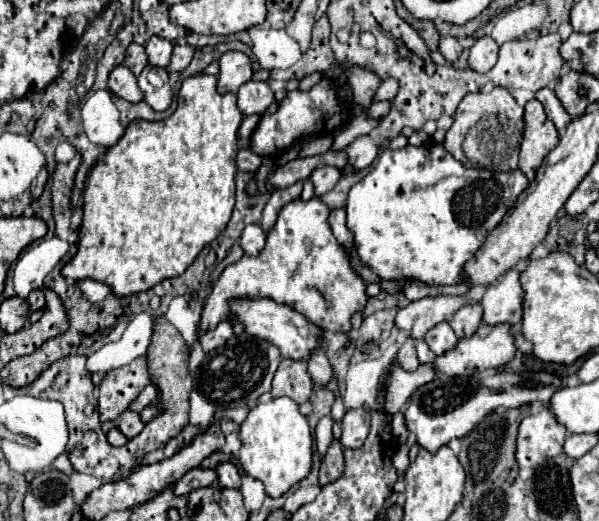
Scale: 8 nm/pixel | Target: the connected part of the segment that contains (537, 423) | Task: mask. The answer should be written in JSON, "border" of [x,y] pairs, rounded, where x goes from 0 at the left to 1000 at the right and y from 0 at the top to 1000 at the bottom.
{"border":[[[917,783],[893,798],[876,798],[866,814],[860,879],[866,898],[890,898],[913,879],[933,875],[940,868],[943,821],[927,806]]]}

